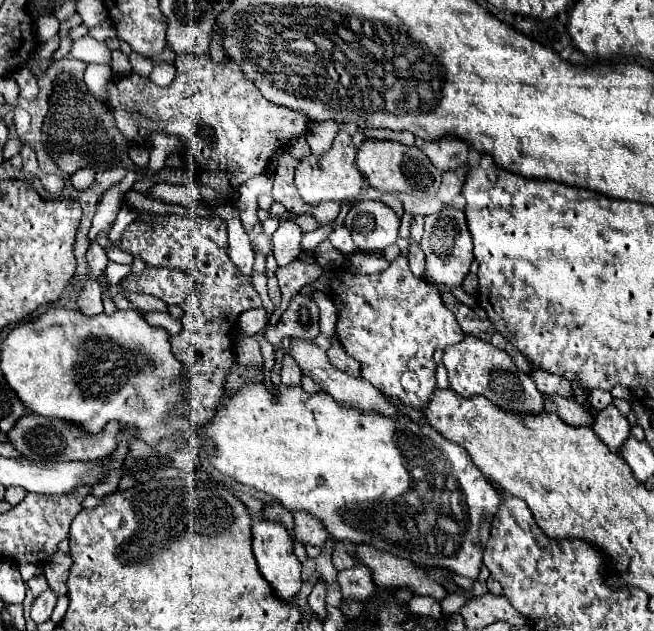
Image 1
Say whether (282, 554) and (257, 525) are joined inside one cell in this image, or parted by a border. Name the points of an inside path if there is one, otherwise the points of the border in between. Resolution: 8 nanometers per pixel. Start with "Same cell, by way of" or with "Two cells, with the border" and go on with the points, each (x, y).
Same cell, by way of (278, 536)

